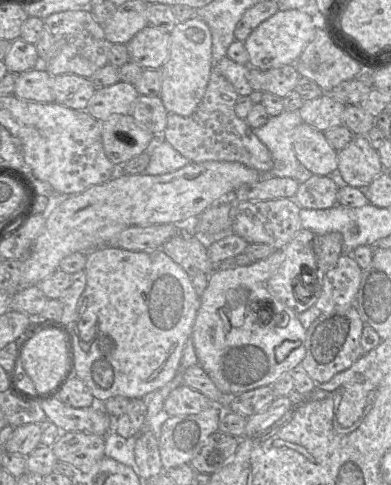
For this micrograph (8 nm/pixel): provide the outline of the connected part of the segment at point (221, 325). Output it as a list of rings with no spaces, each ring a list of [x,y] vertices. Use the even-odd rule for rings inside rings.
[[[276,250],[270,256],[254,261],[247,266],[230,269],[215,270],[209,275],[209,283],[204,293],[200,296],[200,308],[197,312],[192,339],[198,364],[205,370],[224,396],[234,396],[243,392],[273,384],[282,374],[294,372],[300,369],[301,362],[306,355],[305,339],[307,330],[299,321],[298,315],[278,300],[269,291],[268,280],[278,269],[284,259],[284,250]],[[258,311],[263,311],[263,320],[269,322],[263,324],[259,321]],[[282,314],[288,317],[285,327],[276,325],[276,315]],[[283,343],[288,344],[282,351],[288,351],[281,361],[276,360],[276,349]]]

